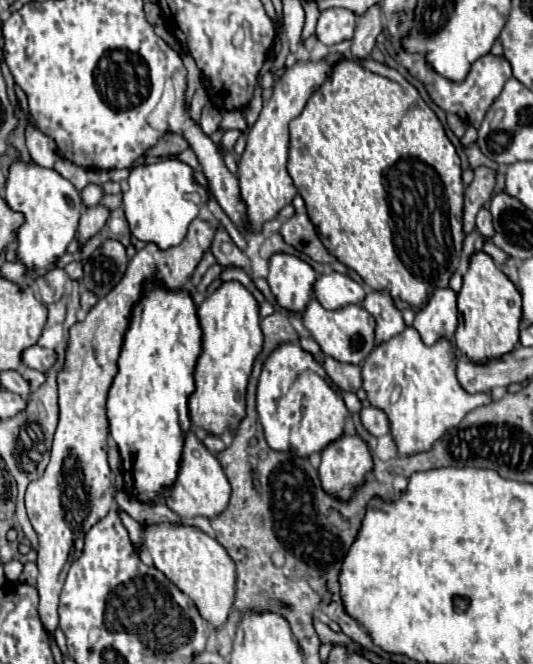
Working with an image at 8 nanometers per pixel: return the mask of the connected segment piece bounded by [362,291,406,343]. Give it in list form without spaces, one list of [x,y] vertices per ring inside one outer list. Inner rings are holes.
[[[368,291],[362,307],[376,319],[376,343],[388,341],[390,337],[402,333],[406,329],[402,321],[402,313],[394,307],[392,297],[388,291]]]

